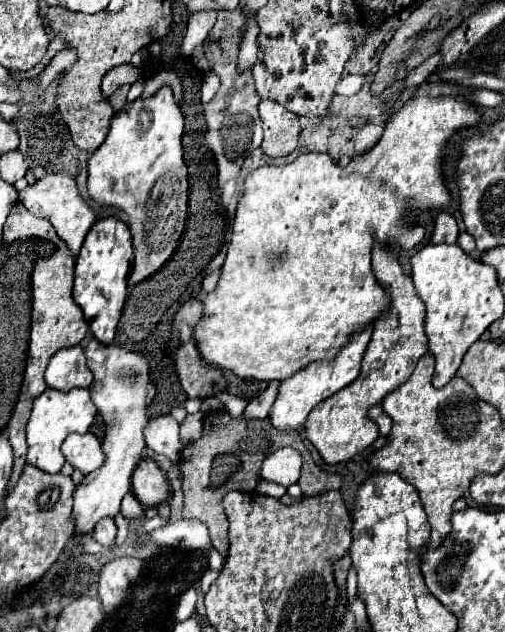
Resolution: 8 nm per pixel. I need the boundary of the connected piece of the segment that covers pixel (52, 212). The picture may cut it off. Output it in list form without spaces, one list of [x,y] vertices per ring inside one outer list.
[[[52,172],[52,174],[42,176],[34,184],[26,186],[18,194],[20,194],[20,202],[26,208],[30,208],[32,214],[44,216],[44,218],[48,218],[52,222],[52,226],[56,228],[58,236],[68,244],[68,248],[72,250],[72,254],[78,256],[80,246],[82,246],[88,230],[96,222],[96,210],[90,208],[84,202],[84,198],[80,196],[78,188],[76,188],[76,178],[72,174],[66,174],[66,172]]]

